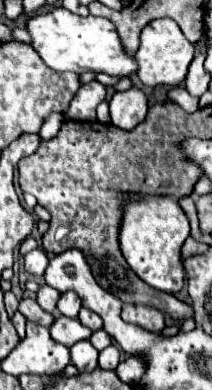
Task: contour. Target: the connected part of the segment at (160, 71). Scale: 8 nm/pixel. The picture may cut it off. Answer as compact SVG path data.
M162 18L162 20L150 22L142 30L140 48L134 54L134 58L136 58L136 64L138 64L138 72L136 74L142 80L142 84L146 84L146 86L158 86L158 84L178 86L186 78L188 66L190 66L190 62L194 58L194 44L190 44L184 38L180 26L174 20Z

